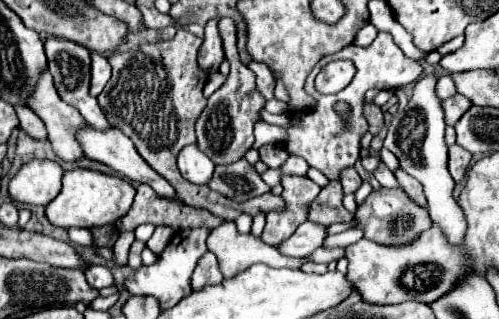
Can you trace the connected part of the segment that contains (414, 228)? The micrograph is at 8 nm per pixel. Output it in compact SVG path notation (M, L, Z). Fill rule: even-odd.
M378 189L372 191L366 201L354 213L356 229L364 231L364 237L378 245L408 245L414 243L422 231L432 227L432 221L424 207L414 205L402 189Z

